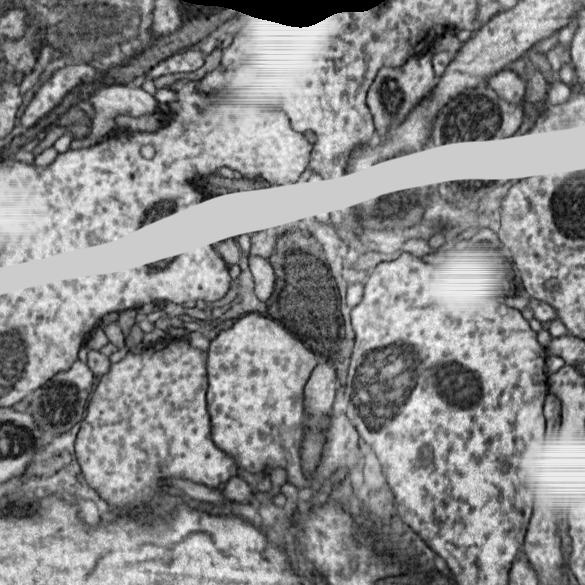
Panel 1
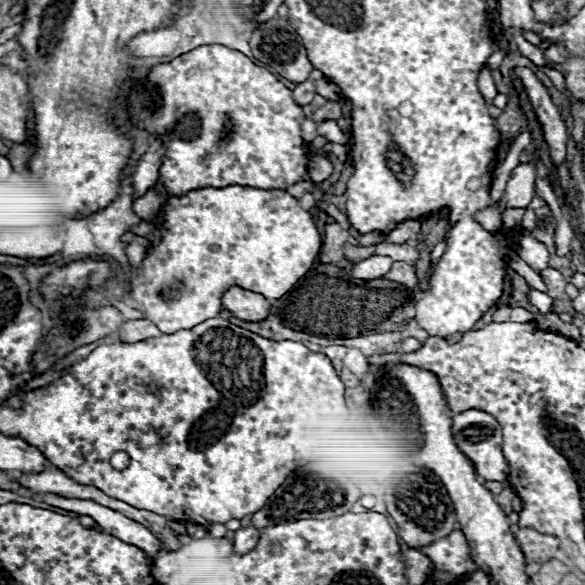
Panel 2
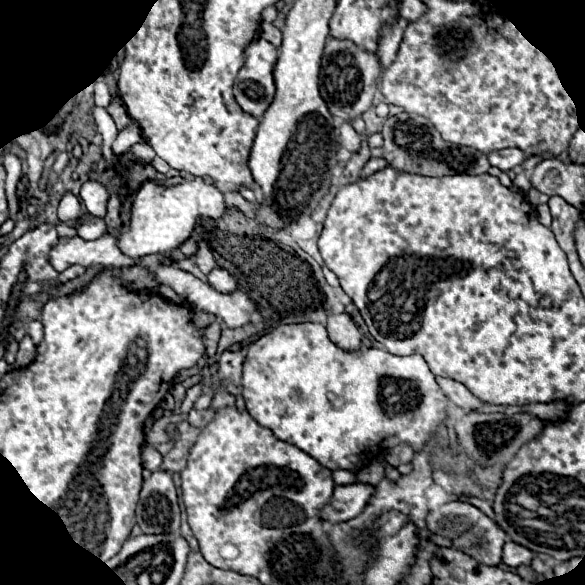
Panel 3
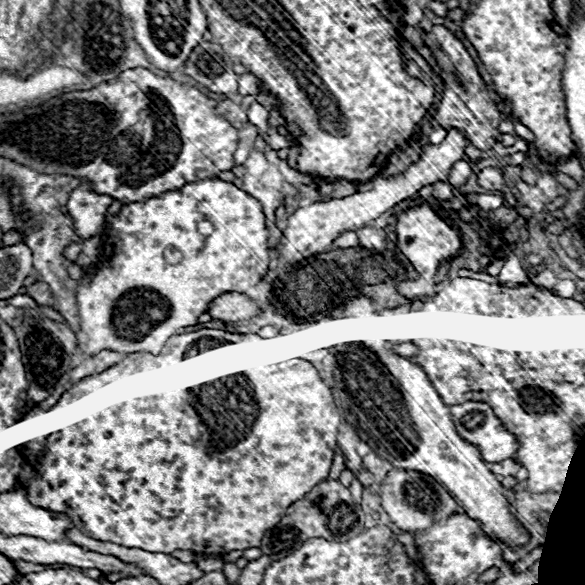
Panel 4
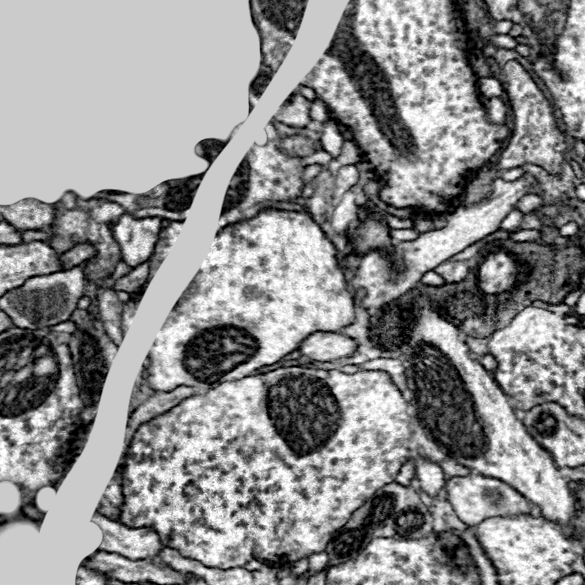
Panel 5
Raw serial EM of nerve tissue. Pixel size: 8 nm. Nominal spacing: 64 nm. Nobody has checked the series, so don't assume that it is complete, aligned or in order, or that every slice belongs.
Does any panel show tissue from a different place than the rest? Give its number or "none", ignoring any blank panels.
none

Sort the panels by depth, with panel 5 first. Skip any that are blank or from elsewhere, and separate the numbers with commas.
5, 4, 3, 2, 1

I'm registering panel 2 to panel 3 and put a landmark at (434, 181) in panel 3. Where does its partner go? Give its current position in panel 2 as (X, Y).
(283, 480)

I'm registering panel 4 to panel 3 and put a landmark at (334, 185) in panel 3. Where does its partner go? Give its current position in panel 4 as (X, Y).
(346, 418)

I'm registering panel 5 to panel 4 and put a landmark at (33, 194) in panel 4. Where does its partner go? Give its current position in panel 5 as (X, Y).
(83, 218)

